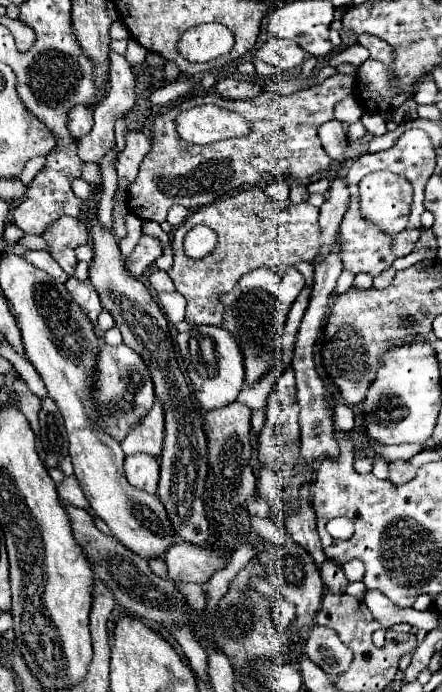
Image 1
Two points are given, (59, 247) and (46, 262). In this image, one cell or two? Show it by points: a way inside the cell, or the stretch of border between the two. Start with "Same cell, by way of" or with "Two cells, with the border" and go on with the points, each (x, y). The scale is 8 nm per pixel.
Two cells, with the border (49, 252), (50, 255), (58, 262), (58, 265), (60, 265), (60, 267), (62, 267), (62, 269), (69, 276)

